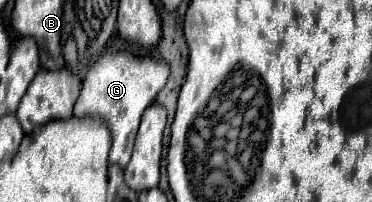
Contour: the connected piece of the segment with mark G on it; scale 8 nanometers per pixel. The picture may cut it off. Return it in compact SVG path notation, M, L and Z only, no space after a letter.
M128 51L104 53L88 69L80 97L74 107L74 117L100 117L108 123L112 135L110 163L124 167L130 161L134 137L138 133L140 117L148 105L152 105L156 93L166 85L168 65L164 61L154 61L148 57L134 57Z

